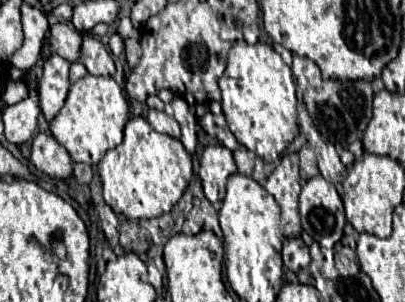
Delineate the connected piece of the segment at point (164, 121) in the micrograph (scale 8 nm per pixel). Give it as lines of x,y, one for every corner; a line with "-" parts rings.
149,109
147,113
147,121
149,125
159,131
159,133
165,133
165,135
171,135
171,137
179,137
181,131
179,131
179,123
169,117
165,111
157,111
157,109

